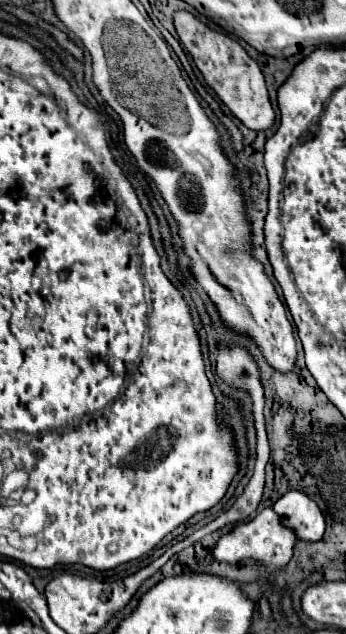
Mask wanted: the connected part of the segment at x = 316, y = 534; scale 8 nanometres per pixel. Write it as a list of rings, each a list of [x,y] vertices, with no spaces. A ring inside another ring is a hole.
[[[286,492],[274,506],[284,528],[290,528],[304,542],[318,542],[324,536],[324,514],[318,504],[302,492]]]

